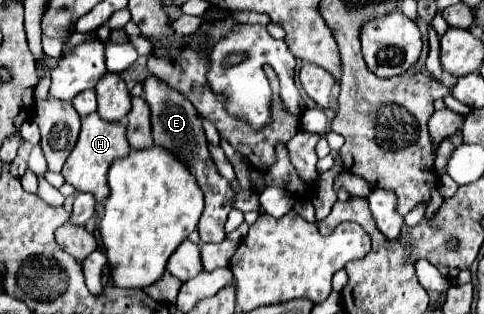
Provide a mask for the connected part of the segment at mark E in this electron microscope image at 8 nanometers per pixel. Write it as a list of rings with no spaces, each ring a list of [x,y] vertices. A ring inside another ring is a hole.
[[[150,75],[144,81],[144,101],[150,105],[150,113],[152,113],[152,137],[154,137],[154,145],[166,149],[168,153],[172,153],[180,163],[184,163],[188,167],[188,171],[196,177],[202,193],[204,193],[204,213],[200,217],[198,223],[198,231],[200,231],[200,239],[202,241],[212,241],[212,243],[220,243],[224,241],[224,223],[228,213],[234,209],[234,195],[236,191],[232,189],[232,185],[218,173],[210,151],[208,151],[208,141],[206,141],[206,133],[202,127],[202,119],[196,111],[196,107],[174,87],[170,87],[168,83],[160,81],[158,77]]]

